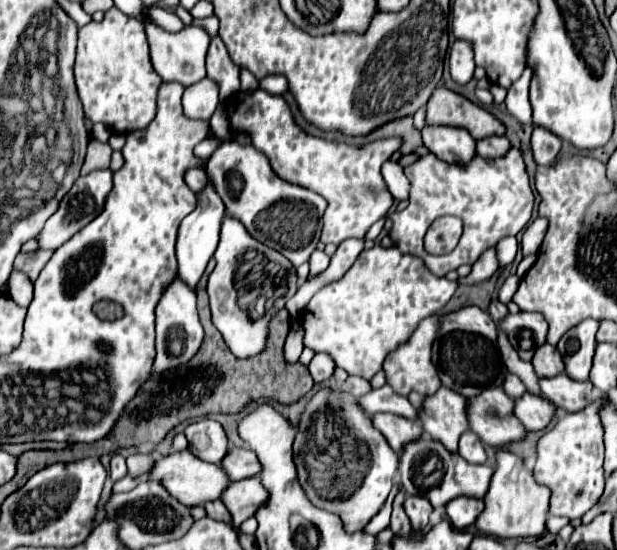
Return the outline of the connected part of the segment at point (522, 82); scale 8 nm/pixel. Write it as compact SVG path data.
M526 68L522 72L522 76L508 88L508 94L506 94L506 100L504 100L508 114L512 118L516 118L520 124L532 122L532 106L528 102L530 78L532 78L532 70Z

